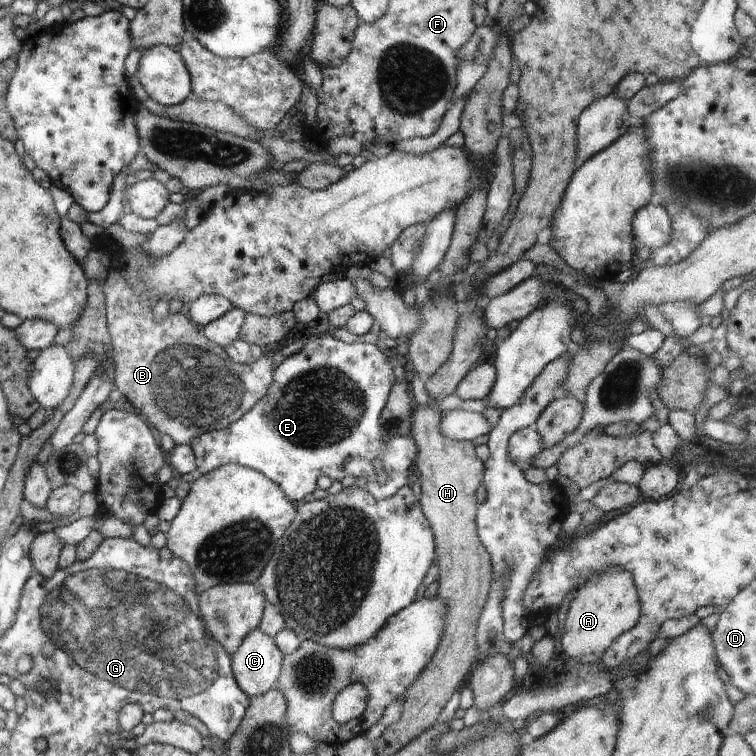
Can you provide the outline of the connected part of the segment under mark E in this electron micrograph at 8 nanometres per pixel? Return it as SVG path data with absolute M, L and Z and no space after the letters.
M330 332L308 339L300 352L275 367L268 392L248 412L225 429L206 431L192 438L189 445L195 454L196 471L206 474L228 463L253 468L275 482L294 504L304 501L318 488L316 480L322 475L332 481L341 481L345 476L366 478L366 489L376 500L396 494L406 485L417 450L410 434L389 437L380 424L380 413L396 381L390 358L376 345L345 343Z

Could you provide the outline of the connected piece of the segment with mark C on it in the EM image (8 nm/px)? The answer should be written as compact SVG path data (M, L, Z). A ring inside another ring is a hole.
M259 628L253 630L231 654L238 686L249 697L266 694L279 680L283 657L271 636Z

